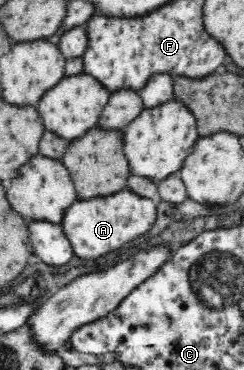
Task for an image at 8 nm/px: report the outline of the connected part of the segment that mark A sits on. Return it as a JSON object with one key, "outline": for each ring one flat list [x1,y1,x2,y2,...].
{"outline":[[127,187,108,196,76,198,63,213,62,230,78,258,98,258,122,248,126,242,134,242,152,228,156,220,156,205,153,200,138,196]]}

